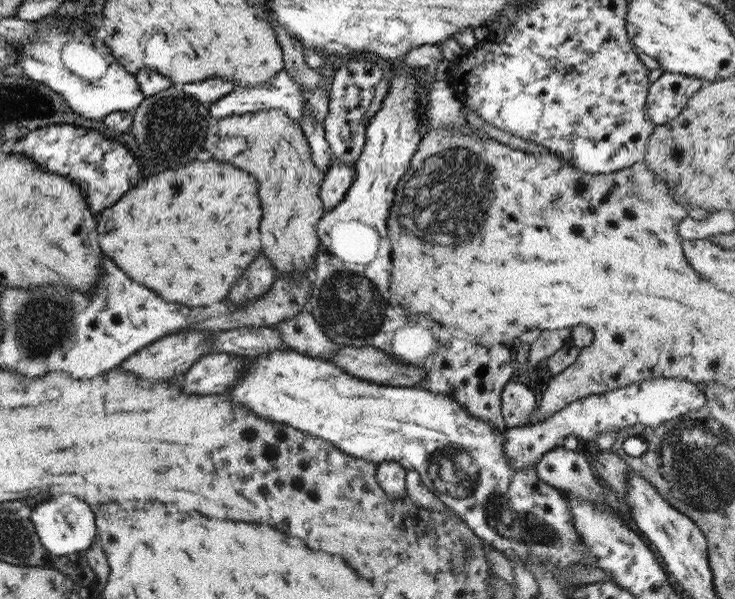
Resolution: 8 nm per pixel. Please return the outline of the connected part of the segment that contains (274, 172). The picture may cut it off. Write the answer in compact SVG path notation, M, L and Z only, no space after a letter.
M269 108L221 117L208 126L206 134L203 144L213 160L253 172L261 184L261 252L275 268L275 276L305 276L307 268L313 266L318 243L316 224L324 213L318 197L324 175L311 161L310 146L300 123L277 108Z

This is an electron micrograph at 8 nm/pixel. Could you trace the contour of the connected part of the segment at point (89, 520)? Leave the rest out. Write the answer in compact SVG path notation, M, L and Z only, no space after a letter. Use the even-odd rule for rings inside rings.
M59 494L55 498L47 498L37 502L37 506L31 510L31 524L33 530L41 542L41 546L55 554L55 556L67 556L73 553L83 553L91 545L96 534L93 511L85 502L75 500L71 494Z

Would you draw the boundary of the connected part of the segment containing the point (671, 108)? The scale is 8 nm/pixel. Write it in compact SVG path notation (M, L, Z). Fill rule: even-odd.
M663 70L656 81L648 86L645 115L654 125L672 121L683 110L689 96L704 85L695 76Z

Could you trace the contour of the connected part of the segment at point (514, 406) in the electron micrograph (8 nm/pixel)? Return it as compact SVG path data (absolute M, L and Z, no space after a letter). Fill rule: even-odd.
M507 382L500 395L500 410L506 429L524 427L535 409L535 396L527 384Z

